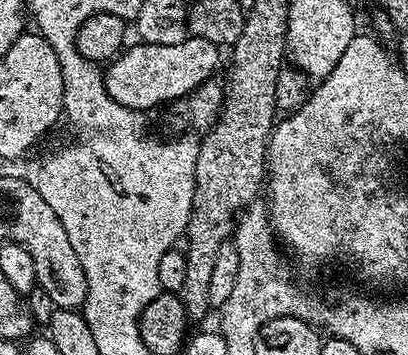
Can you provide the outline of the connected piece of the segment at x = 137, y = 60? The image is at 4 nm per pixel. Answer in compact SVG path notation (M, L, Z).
M195 37L184 39L178 45L137 42L135 46L121 51L107 64L104 84L118 105L141 113L148 113L151 107L160 107L163 103L171 105L198 89L206 80L213 78L215 71L212 70L219 65L222 55L221 48Z

